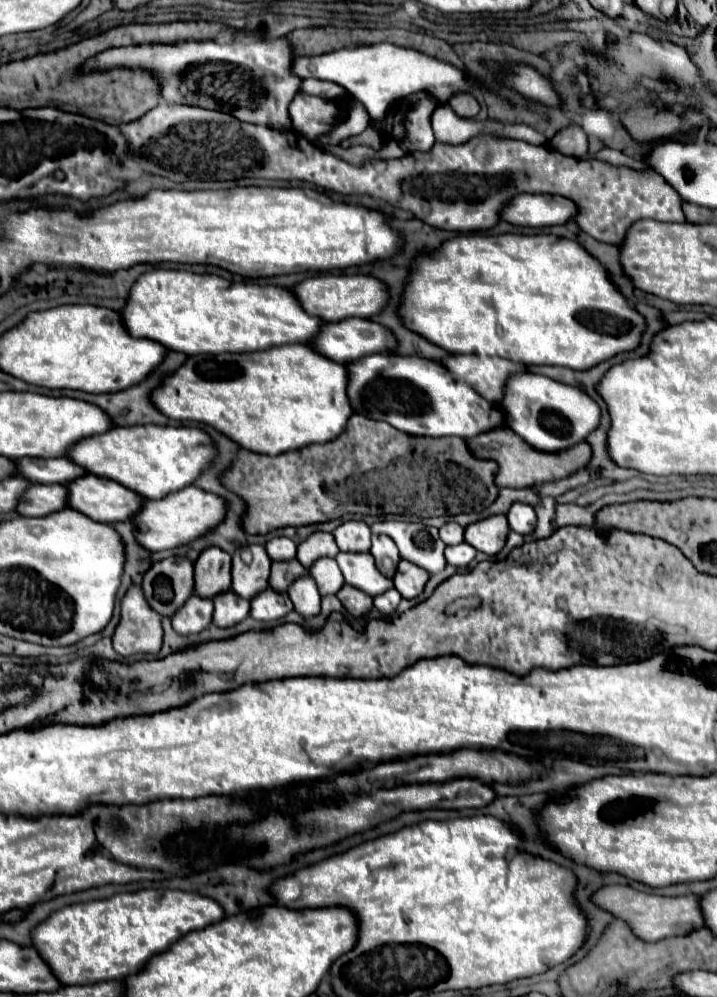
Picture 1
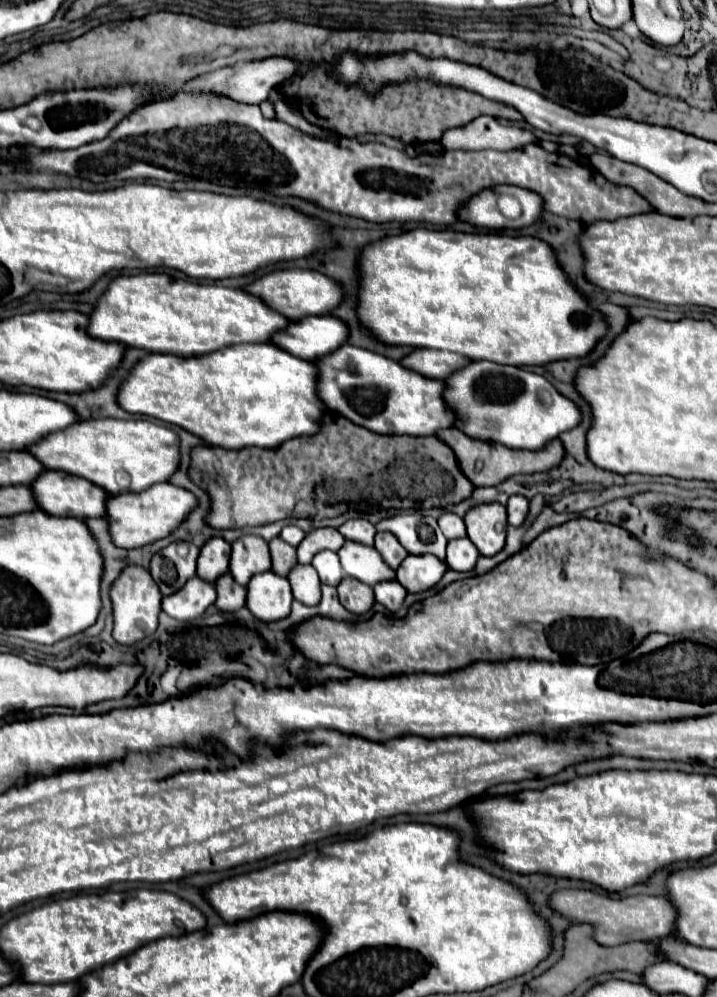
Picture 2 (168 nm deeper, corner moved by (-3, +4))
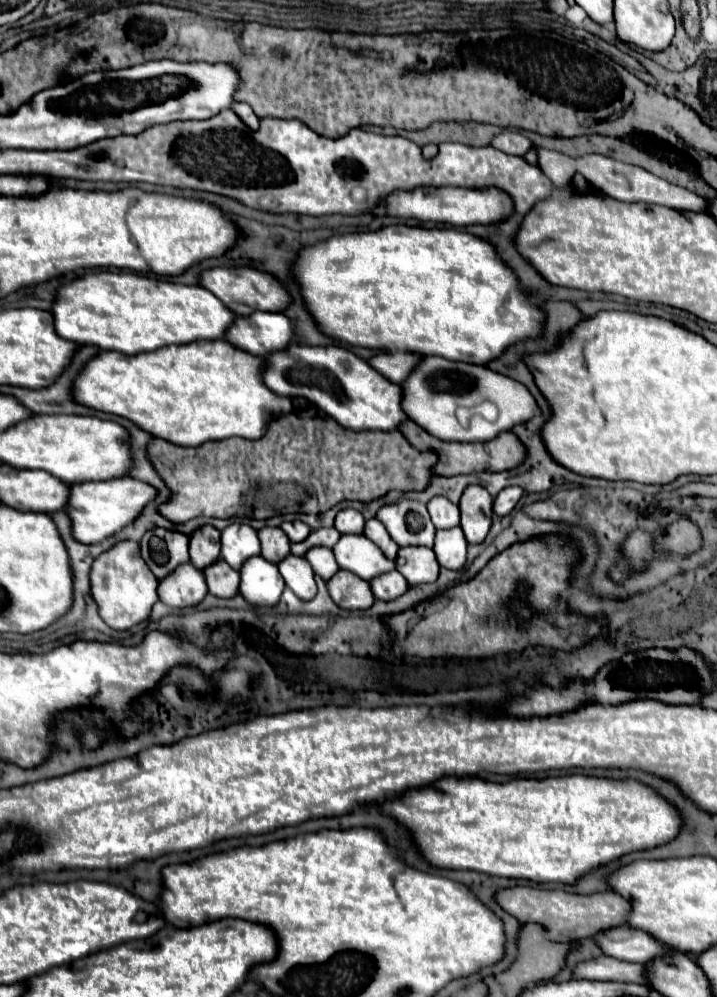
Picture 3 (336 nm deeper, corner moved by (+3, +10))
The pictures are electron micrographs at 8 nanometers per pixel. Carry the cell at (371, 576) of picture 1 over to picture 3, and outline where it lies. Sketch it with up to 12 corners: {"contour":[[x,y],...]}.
{"contour":[[341,535],[341,569],[367,581],[395,569],[365,535]]}

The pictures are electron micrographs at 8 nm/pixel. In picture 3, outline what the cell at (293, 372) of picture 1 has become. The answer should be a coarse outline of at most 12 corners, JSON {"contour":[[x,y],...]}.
{"contour":[[223,339],[101,351],[71,399],[181,447],[257,439],[291,399]]}

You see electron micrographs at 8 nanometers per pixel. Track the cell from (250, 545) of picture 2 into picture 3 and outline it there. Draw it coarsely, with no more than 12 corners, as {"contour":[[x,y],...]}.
{"contour":[[233,523],[221,531],[221,557],[241,569],[259,555],[257,531]]}

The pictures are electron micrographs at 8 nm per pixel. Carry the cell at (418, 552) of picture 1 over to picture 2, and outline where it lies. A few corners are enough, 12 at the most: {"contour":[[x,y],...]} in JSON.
{"contour":[[399,515],[379,521],[411,555],[445,559],[447,539],[433,517]]}

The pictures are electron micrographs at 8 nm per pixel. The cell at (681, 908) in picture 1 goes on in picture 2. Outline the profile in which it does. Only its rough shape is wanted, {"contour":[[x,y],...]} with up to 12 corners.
{"contour":[[561,889],[551,907],[595,941],[655,941],[675,927],[667,897]]}

